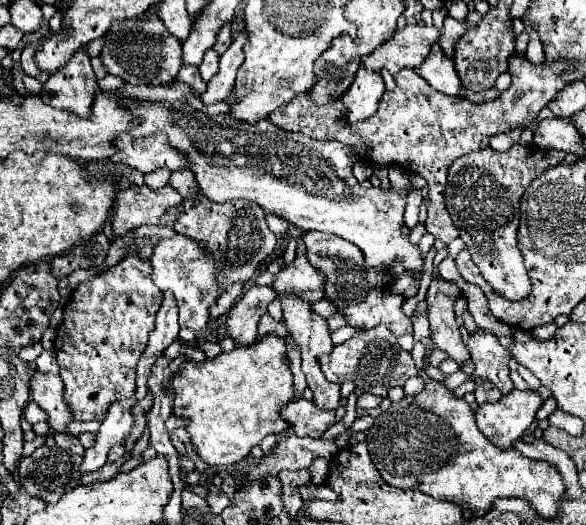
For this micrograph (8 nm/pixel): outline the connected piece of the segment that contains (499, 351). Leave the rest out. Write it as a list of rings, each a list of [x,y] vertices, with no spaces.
[[[477,331],[477,335],[473,335],[469,339],[469,353],[471,353],[471,361],[475,363],[475,371],[471,373],[471,377],[479,377],[479,379],[487,379],[489,383],[493,383],[503,395],[513,391],[513,381],[509,379],[509,351],[497,341],[495,335],[487,333],[487,331]]]

